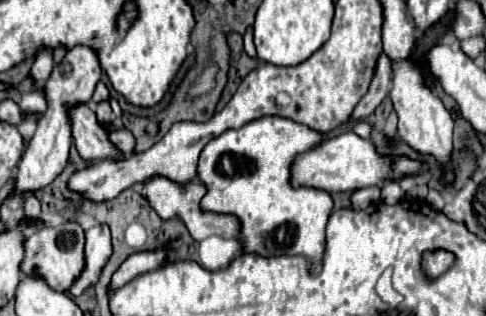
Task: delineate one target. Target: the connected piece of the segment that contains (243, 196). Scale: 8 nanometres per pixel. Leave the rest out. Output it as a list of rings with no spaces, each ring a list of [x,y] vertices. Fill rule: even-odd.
[[[261,117],[241,129],[221,133],[207,143],[199,159],[197,173],[207,187],[201,209],[237,215],[245,253],[259,253],[263,257],[303,255],[311,261],[311,273],[317,273],[321,269],[325,225],[333,201],[321,189],[293,189],[289,185],[289,165],[295,155],[319,143],[321,133],[285,117]]]

